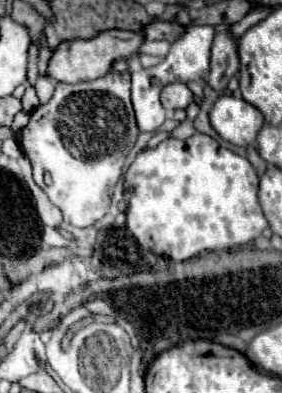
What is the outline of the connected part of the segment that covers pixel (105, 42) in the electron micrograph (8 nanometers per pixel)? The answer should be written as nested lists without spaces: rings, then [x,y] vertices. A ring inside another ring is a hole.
[[[108,31],[100,33],[100,37],[88,39],[88,41],[64,41],[54,53],[48,63],[48,77],[62,81],[62,83],[82,83],[82,81],[92,81],[98,77],[104,77],[114,61],[118,59],[130,59],[138,55],[140,47],[144,45],[144,35],[134,33],[134,31]]]

